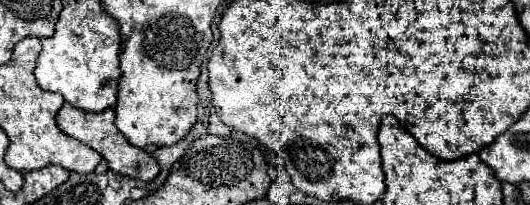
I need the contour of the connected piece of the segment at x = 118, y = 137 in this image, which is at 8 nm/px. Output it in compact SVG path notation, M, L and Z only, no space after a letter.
M63 104L61 110L57 112L57 126L81 140L83 144L95 148L109 164L109 170L117 172L117 174L125 174L125 176L131 176L131 178L141 178L141 180L153 180L157 174L159 174L159 164L157 160L143 148L137 148L133 144L129 144L129 140L115 128L113 124L115 120L115 110L113 108L105 108L103 112L85 112L85 110L79 110L79 108L73 108L71 104Z

